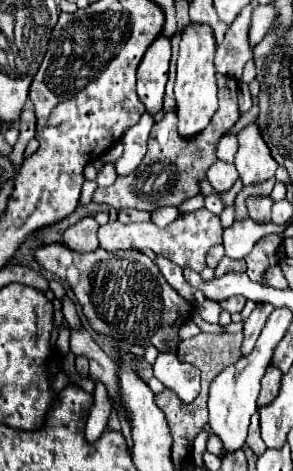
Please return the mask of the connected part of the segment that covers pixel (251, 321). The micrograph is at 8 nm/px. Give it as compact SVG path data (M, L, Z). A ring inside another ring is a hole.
M257 303L257 307L249 315L249 319L243 323L245 325L243 327L243 333L245 333L245 339L243 339L243 355L247 355L247 351L251 351L251 347L255 347L257 337L259 337L261 329L265 327L265 321L273 313L273 309L275 307L271 303Z

